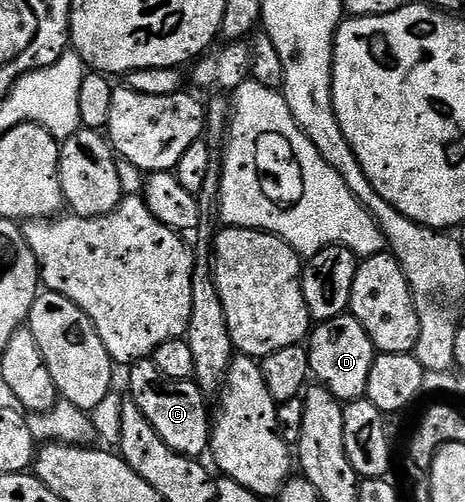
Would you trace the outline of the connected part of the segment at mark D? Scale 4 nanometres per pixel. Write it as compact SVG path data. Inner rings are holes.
M345 312L325 322L316 322L306 339L306 349L311 377L326 387L340 403L359 402L367 395L370 368L374 368L378 351L366 328L362 328L353 314Z

